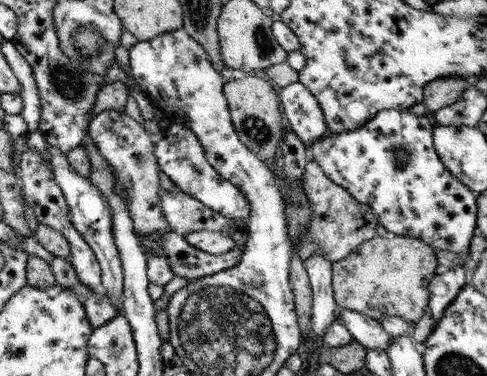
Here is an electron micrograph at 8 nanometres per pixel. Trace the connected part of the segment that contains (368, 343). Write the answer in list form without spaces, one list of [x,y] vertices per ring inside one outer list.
[[[347,309],[341,310],[338,319],[348,329],[350,335],[366,349],[388,351],[392,337],[384,331],[384,327],[380,325],[380,320],[375,320],[367,315],[348,311]]]

